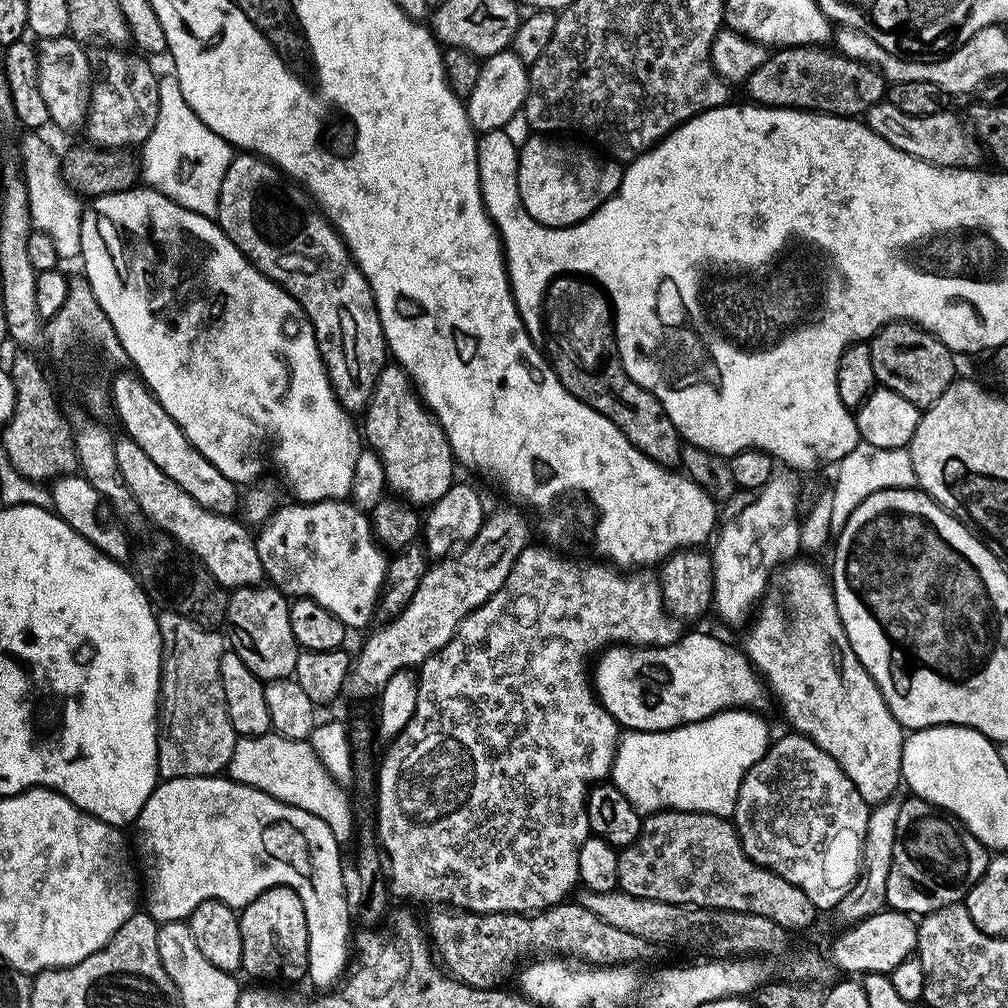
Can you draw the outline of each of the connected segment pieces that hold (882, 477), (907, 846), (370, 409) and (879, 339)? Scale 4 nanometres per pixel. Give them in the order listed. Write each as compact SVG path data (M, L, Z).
M861 442L854 446L854 450L843 453L835 468L836 484L833 483L830 488L834 496L830 519L832 534L841 532L846 526L846 518L850 518L856 507L870 498L870 494L878 494L878 490L891 488L917 487L914 462L907 448L883 448Z
M909 795L900 800L898 826L894 838L894 858L890 862L890 878L886 878L887 907L893 912L906 912L916 918L923 918L929 912L937 912L951 904L963 901L966 893L982 878L990 859L989 849L966 830L958 817L951 816L942 808L935 808L921 796Z
M385 363L362 419L363 439L367 447L382 458L388 488L395 495L413 506L431 506L452 488L452 475L458 464L452 455L450 442L436 417L421 400L416 385L399 364Z
M896 320L877 330L868 344L870 359L874 361L877 385L902 394L906 402L914 402L921 410L929 408L957 379L957 357L934 334L906 320Z

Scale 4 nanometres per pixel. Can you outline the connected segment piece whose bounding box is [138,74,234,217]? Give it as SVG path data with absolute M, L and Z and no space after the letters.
M161 75L159 82L158 122L154 122L154 130L138 156L143 183L186 210L215 217L222 178L230 166L234 149L190 110L190 102L182 98L182 86L175 75Z

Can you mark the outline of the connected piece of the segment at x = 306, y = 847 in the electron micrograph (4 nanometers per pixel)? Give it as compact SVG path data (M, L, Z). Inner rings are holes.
M217 774L160 780L150 798L146 798L146 806L142 806L134 831L134 848L142 869L142 904L153 920L160 924L171 920L187 921L193 910L207 900L217 900L242 910L266 890L293 888L306 910L307 979L312 980L314 987L324 988L320 990L332 990L341 983L350 968L354 912L348 909L340 845L322 818L275 800L270 794L240 784L227 775Z

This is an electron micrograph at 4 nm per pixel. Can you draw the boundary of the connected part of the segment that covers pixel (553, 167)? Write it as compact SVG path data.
M532 134L529 137L529 140L525 144L521 143L518 148L518 194L530 218L534 218L539 224L545 224L547 228L568 228L571 224L584 220L592 212L597 212L618 190L624 177L621 161L605 158L599 151L591 152L587 143L571 144L568 141L571 139L568 138L557 138L552 134Z

